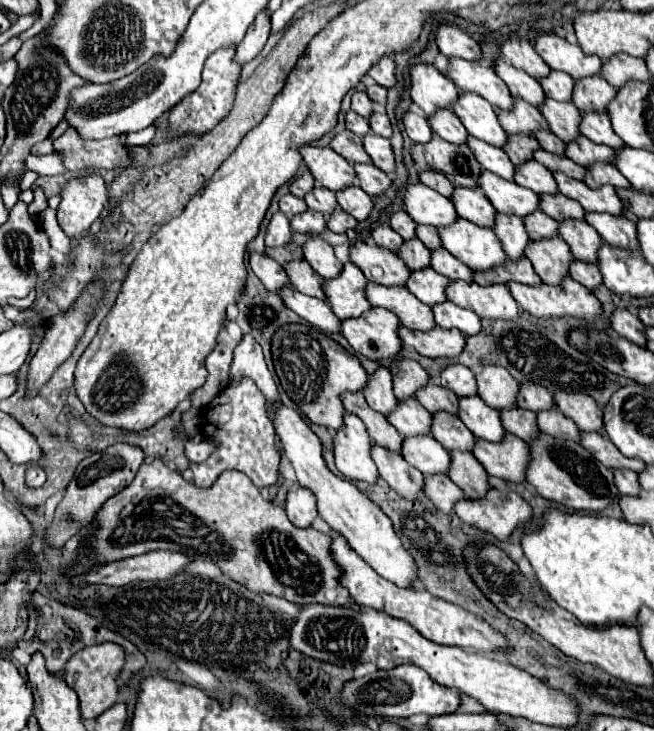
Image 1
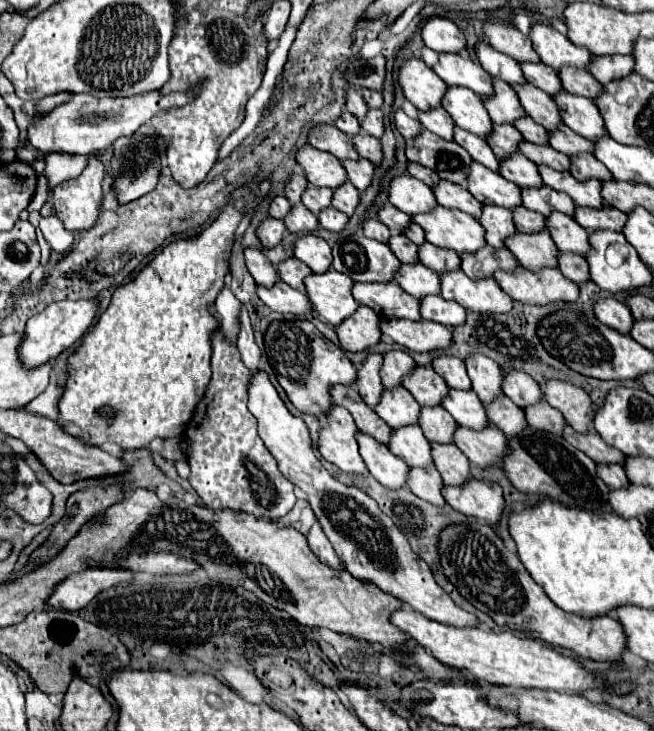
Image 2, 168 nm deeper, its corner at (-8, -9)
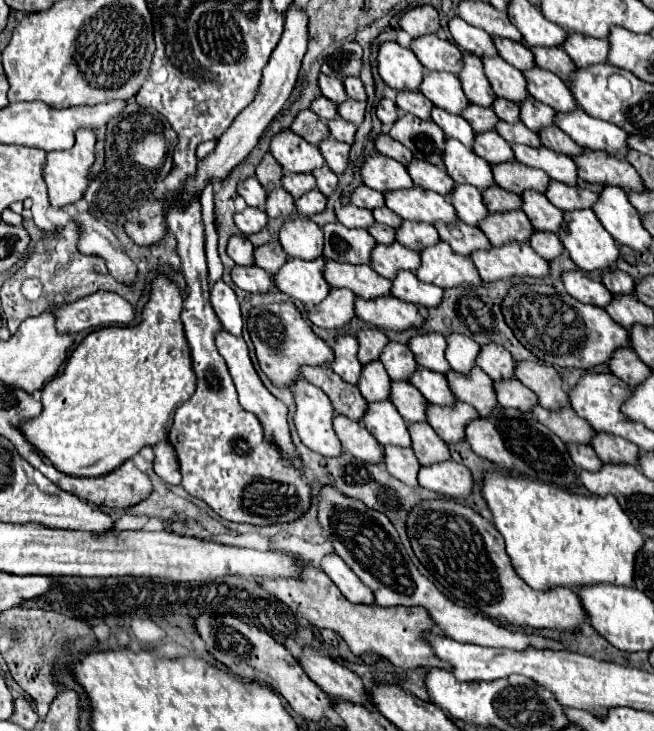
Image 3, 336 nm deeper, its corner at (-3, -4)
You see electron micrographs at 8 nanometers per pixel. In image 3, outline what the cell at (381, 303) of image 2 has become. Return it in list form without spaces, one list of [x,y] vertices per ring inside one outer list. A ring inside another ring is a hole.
[[[324,258],[324,280],[330,286],[336,288],[348,288],[356,296],[364,296],[366,300],[372,300],[376,296],[390,294],[390,280],[384,280],[384,276],[372,272],[368,264],[346,264],[346,262],[336,262],[330,258]]]

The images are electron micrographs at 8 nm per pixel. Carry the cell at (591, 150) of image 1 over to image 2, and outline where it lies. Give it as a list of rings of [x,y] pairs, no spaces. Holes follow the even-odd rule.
[[[561,125],[561,129],[557,129],[557,133],[549,133],[549,143],[553,149],[565,153],[567,157],[573,157],[579,153],[593,153],[593,149],[595,149],[595,145],[591,141],[573,133],[567,125]]]

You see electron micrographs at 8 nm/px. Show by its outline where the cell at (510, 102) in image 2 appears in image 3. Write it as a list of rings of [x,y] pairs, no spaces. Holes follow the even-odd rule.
[[[464,52],[462,70],[458,78],[462,82],[462,90],[466,98],[478,106],[492,106],[492,100],[496,98],[496,94],[492,92],[492,86],[488,84],[488,78],[484,76],[482,70],[484,68],[482,68],[480,58],[470,52]]]

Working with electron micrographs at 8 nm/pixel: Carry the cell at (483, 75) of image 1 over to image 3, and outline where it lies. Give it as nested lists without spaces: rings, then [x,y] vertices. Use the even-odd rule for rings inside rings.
[[[424,34],[412,40],[410,50],[428,70],[444,70],[458,74],[462,52],[448,40],[440,40],[436,34]]]

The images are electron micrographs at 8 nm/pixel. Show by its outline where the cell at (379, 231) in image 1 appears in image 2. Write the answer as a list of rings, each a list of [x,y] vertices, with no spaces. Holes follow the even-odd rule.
[[[371,219],[363,225],[363,235],[369,239],[375,239],[375,241],[381,241],[381,243],[387,243],[391,239],[391,231],[381,221],[375,221],[375,219]]]

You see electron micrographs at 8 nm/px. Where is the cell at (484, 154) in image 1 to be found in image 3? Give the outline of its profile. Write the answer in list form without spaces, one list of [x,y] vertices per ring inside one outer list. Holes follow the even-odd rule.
[[[438,106],[432,108],[432,120],[444,130],[444,134],[448,138],[456,138],[460,140],[464,146],[472,146],[472,140],[474,140],[474,132],[472,132],[472,126],[458,114],[450,114]]]

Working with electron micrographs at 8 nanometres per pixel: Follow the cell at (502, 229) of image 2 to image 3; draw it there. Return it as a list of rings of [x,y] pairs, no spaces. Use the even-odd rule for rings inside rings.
[[[454,184],[448,198],[450,198],[458,218],[466,224],[476,226],[478,220],[482,220],[488,214],[488,210],[484,208],[480,190],[472,184]]]

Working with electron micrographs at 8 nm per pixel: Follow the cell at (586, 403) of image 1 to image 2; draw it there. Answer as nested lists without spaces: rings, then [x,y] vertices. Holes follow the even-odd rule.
[[[547,381],[543,393],[545,393],[545,401],[551,407],[559,409],[565,421],[577,433],[587,433],[591,429],[595,417],[595,403],[583,389],[563,381]]]

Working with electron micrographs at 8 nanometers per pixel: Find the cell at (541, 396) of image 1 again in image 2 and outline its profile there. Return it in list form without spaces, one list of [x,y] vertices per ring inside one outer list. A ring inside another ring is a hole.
[[[505,373],[505,395],[523,409],[543,399],[543,391],[537,381],[525,373]]]

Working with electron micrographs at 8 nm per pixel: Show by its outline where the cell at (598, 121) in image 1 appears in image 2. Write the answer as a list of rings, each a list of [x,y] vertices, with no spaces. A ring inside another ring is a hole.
[[[561,93],[561,97],[555,97],[557,105],[561,105],[561,115],[565,117],[565,125],[571,127],[577,135],[599,141],[607,135],[607,129],[603,125],[603,117],[597,111],[597,105],[583,97],[573,97],[569,93]]]

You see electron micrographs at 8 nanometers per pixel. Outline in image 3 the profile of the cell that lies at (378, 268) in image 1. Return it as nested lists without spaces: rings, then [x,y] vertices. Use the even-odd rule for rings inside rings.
[[[330,222],[322,228],[324,232],[324,256],[350,264],[368,264],[370,252],[376,246],[376,240],[368,236],[366,230],[352,230],[340,222]]]

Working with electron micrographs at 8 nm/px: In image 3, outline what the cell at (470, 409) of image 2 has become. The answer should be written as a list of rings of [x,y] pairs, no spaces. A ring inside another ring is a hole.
[[[418,366],[410,374],[408,380],[432,404],[454,404],[456,402],[456,398],[452,396],[452,392],[448,388],[448,382],[444,380],[444,374],[440,374],[440,372],[432,372],[428,368]]]

